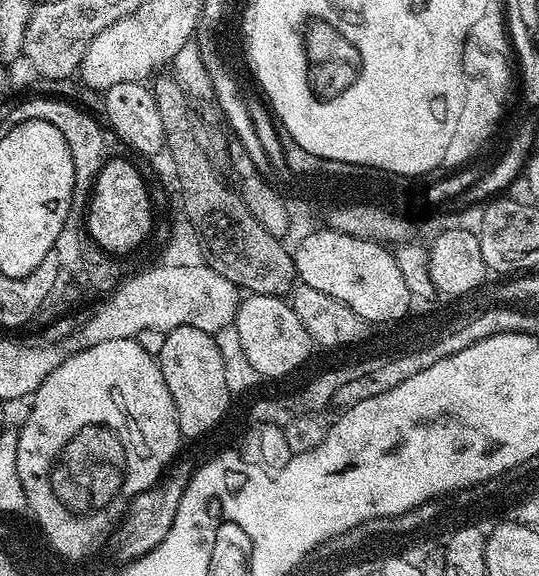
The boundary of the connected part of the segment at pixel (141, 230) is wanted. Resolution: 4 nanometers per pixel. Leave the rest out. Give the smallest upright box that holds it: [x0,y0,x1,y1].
[86,156,152,256]

